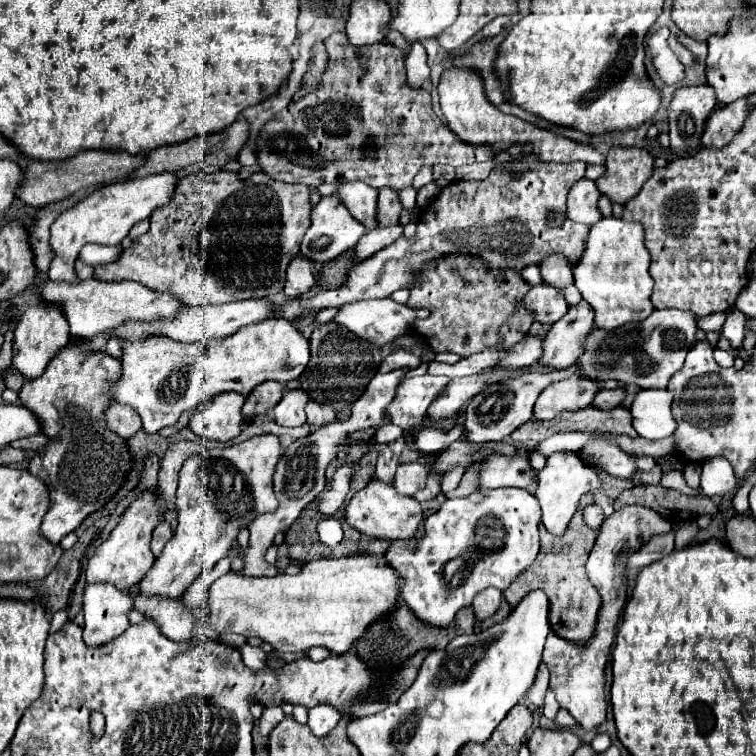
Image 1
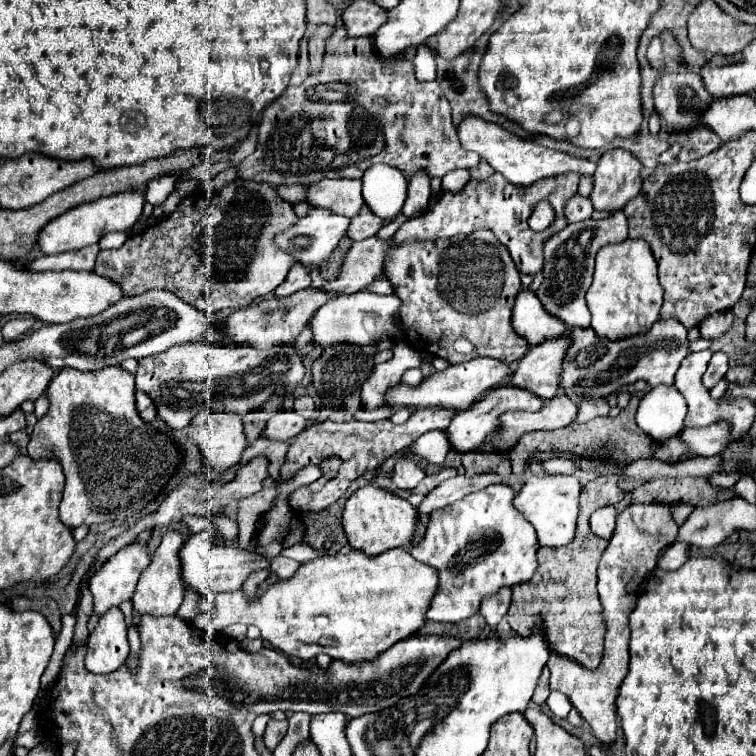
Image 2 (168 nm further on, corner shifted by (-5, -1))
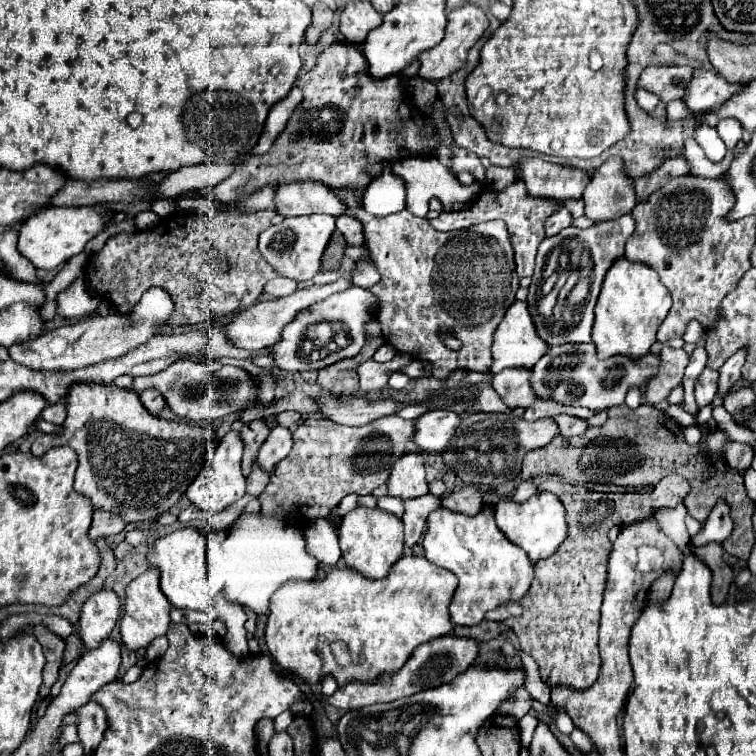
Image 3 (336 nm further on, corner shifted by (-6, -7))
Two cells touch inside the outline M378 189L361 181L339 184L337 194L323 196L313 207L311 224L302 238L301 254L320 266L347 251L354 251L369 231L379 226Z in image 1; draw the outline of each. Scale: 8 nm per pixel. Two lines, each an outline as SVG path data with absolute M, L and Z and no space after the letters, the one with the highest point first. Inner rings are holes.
M361 181L339 184L337 196L355 219L369 231L379 226L378 189Z
M337 194L323 196L318 205L312 209L311 224L300 245L301 254L304 257L309 257L314 264L320 266L347 251L354 251L356 245L359 245L360 240L363 240L364 235L367 235L368 232L369 230L360 223L359 219L355 219L351 215L346 205L341 203Z

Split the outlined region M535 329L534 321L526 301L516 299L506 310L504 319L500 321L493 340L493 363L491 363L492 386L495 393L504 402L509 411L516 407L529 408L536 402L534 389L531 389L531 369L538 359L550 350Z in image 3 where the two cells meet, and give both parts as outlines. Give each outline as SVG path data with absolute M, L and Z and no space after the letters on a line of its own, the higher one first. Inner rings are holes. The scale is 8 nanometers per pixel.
M516 299L513 305L506 310L504 319L500 321L498 328L494 334L493 340L493 363L491 363L491 373L501 372L505 368L523 368L532 369L538 359L550 350L550 345L547 345L542 338L539 337L535 329L534 321L529 312L529 306L526 301Z
M505 368L492 374L495 393L509 411L516 407L529 408L536 402L534 389L531 389L531 369Z

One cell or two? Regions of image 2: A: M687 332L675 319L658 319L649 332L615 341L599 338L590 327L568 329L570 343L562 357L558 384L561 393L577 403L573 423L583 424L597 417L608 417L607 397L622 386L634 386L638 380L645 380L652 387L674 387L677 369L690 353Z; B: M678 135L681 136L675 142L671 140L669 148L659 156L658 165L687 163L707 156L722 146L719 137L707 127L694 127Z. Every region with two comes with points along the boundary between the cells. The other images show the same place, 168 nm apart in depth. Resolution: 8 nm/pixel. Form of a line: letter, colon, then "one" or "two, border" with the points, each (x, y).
A: two, border (606, 399), (587, 398), (576, 401)
B: one

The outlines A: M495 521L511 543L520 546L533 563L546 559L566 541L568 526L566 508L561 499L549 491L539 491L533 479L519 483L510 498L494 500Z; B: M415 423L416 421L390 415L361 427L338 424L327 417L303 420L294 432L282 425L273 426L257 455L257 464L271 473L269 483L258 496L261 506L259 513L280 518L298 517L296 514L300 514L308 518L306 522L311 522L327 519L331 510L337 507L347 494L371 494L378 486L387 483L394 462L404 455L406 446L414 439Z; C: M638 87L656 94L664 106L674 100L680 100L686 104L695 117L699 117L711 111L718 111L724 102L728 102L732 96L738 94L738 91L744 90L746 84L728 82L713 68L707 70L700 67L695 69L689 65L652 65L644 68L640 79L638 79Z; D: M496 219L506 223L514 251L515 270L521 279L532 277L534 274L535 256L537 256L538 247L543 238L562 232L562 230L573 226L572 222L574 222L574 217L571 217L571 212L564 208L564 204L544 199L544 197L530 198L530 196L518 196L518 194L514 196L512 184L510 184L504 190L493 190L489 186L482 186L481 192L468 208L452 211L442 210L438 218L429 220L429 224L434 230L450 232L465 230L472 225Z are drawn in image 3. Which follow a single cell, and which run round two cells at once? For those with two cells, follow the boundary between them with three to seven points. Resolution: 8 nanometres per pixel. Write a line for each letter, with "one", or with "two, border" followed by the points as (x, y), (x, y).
A: two, border (538, 490), (524, 501), (518, 501), (510, 497)
B: two, border (293, 432), (289, 451), (273, 468), (272, 473)
C: two, border (695, 69), (686, 87), (685, 102)
D: two, border (561, 204), (545, 220), (544, 232), (547, 235)

